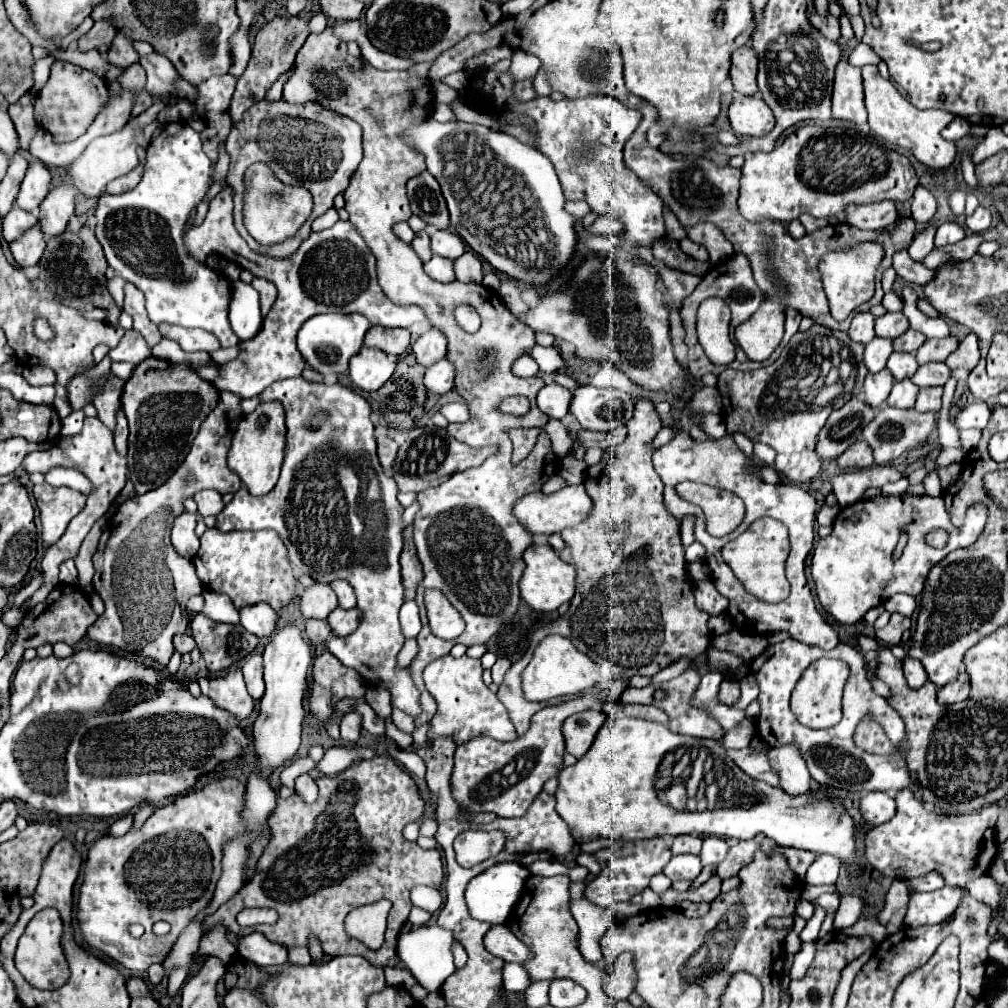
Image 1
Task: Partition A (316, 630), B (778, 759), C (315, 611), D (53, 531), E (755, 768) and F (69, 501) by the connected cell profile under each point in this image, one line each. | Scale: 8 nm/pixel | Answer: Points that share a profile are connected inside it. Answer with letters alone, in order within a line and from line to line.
A
B
C
D F
E

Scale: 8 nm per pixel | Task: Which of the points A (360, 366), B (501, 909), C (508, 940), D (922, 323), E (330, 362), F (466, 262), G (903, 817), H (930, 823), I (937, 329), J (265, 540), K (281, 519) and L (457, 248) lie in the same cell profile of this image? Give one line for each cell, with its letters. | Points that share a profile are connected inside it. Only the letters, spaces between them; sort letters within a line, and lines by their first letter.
A
B
C
D I
E
F
G H
J
K
L

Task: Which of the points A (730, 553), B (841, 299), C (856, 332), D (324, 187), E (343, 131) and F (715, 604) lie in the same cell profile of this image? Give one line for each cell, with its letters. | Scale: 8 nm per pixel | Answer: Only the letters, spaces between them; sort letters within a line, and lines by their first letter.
A
B
C
D E
F

